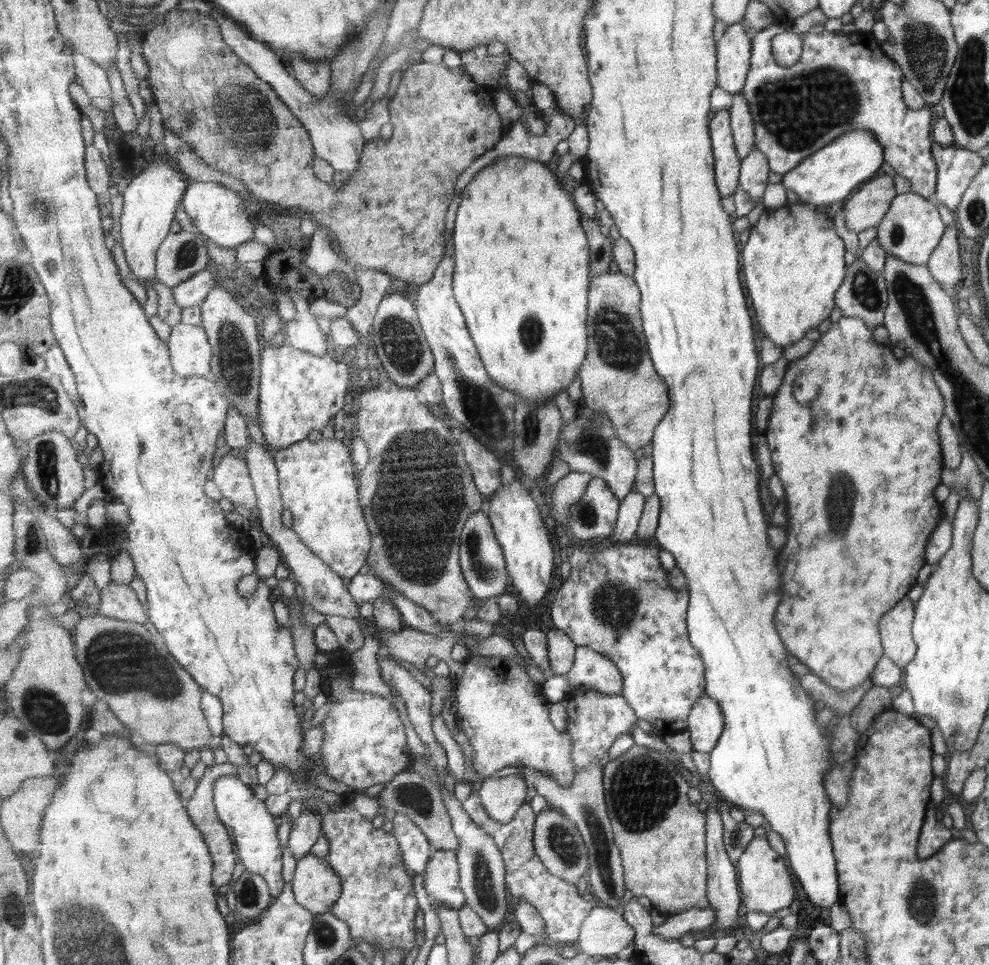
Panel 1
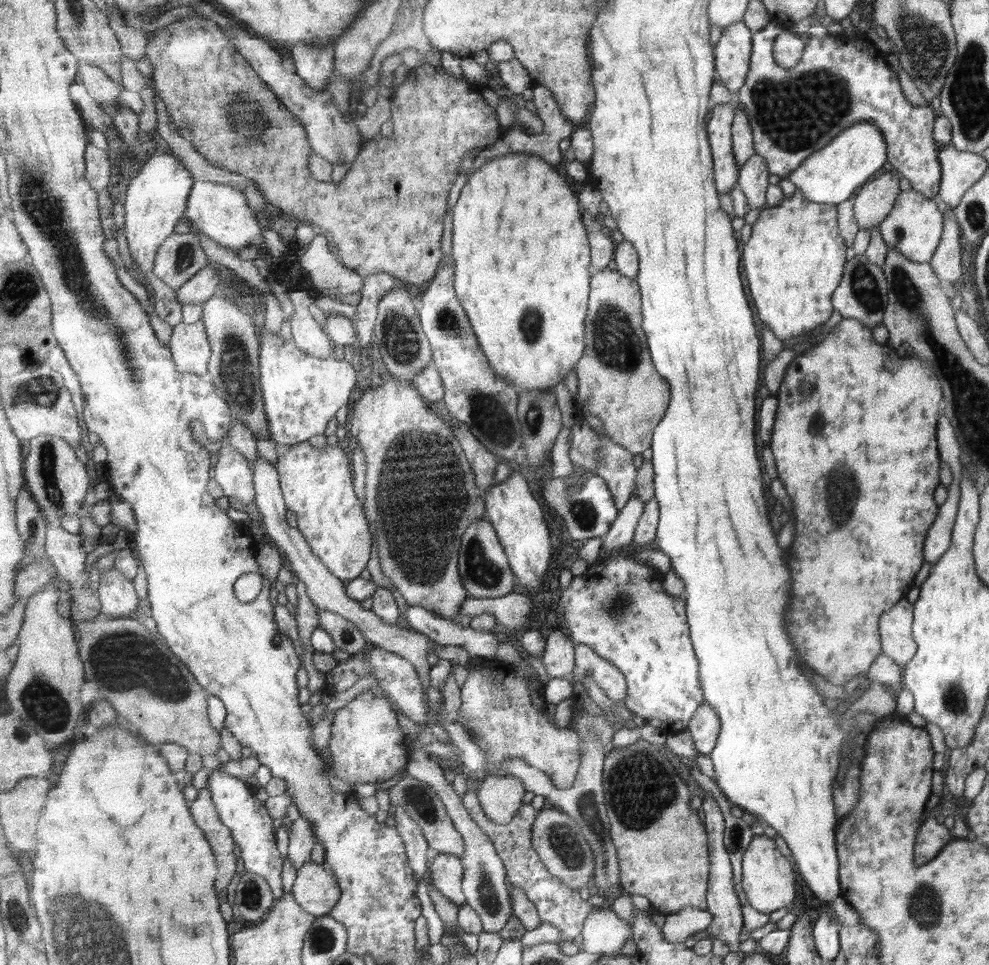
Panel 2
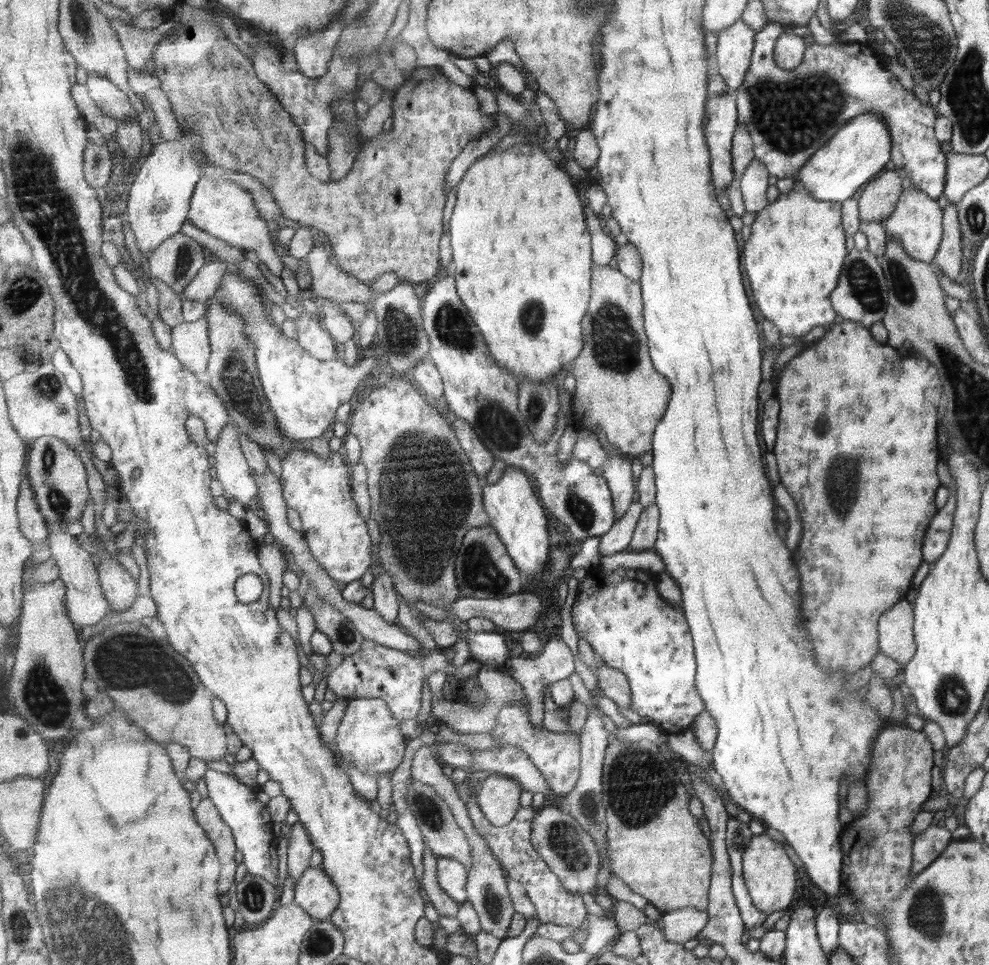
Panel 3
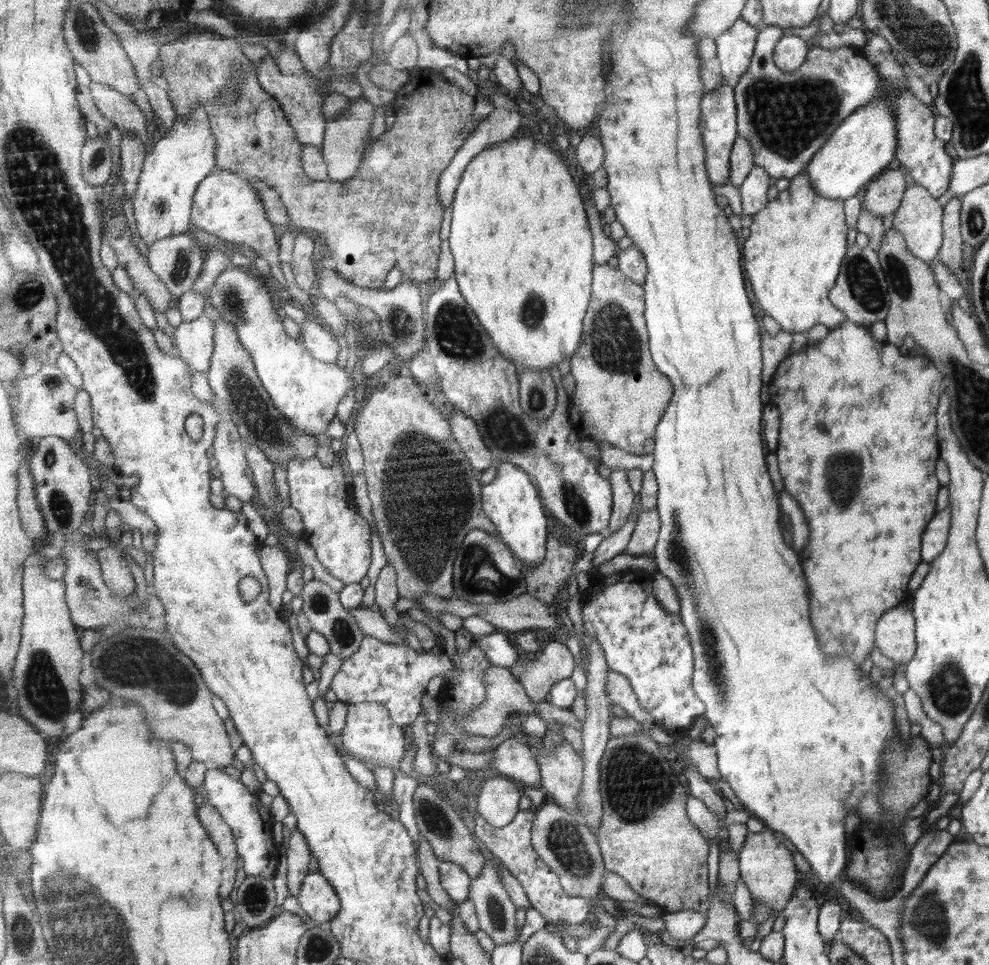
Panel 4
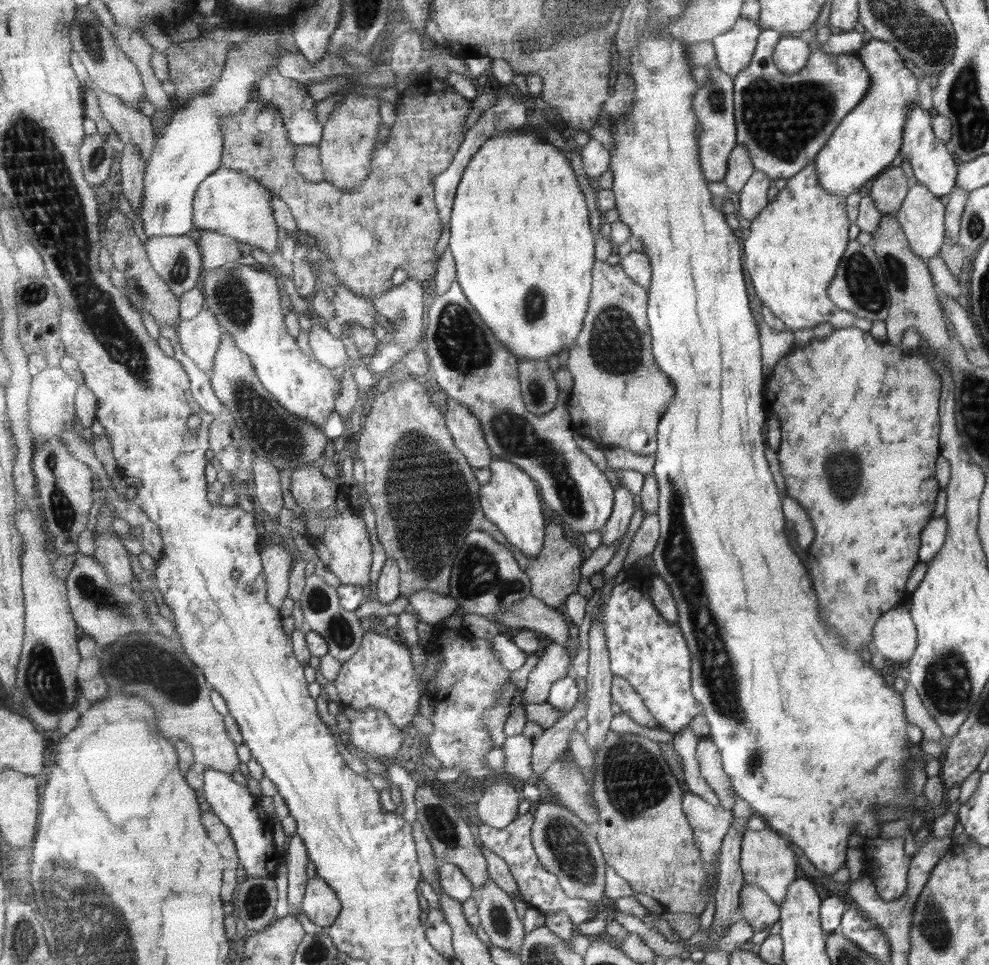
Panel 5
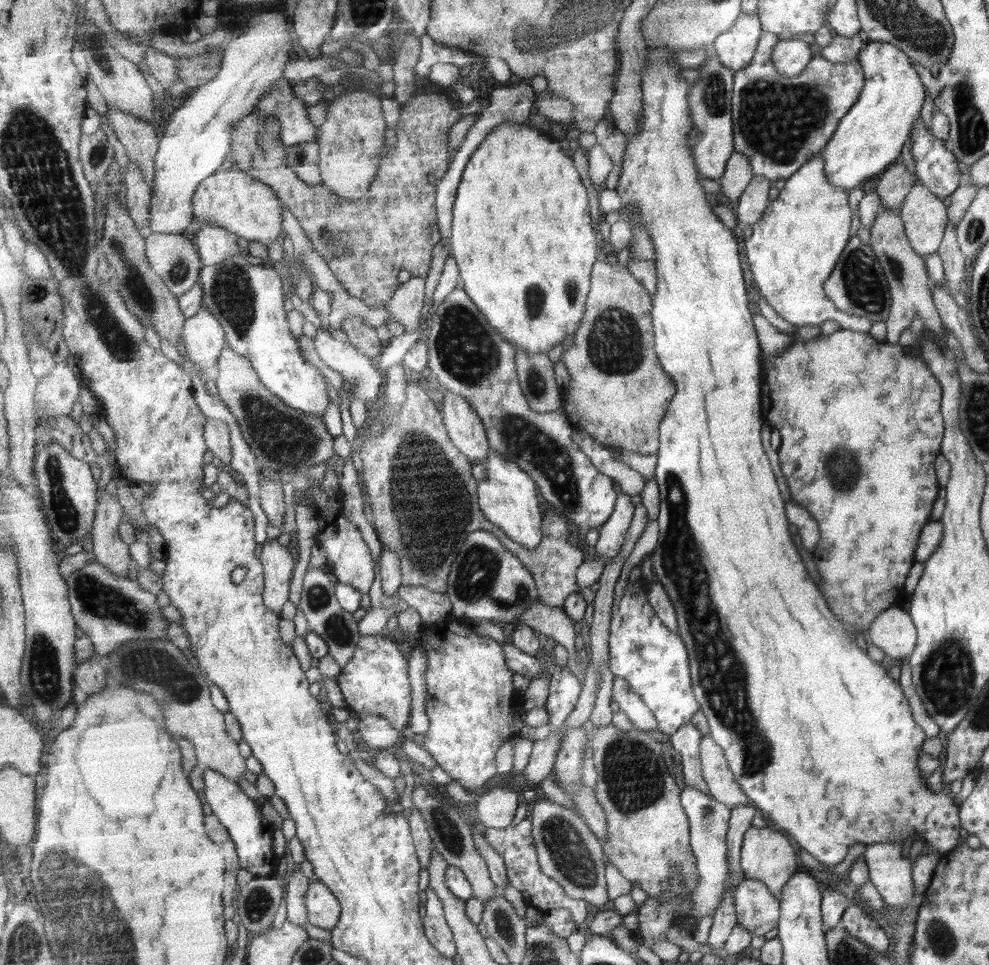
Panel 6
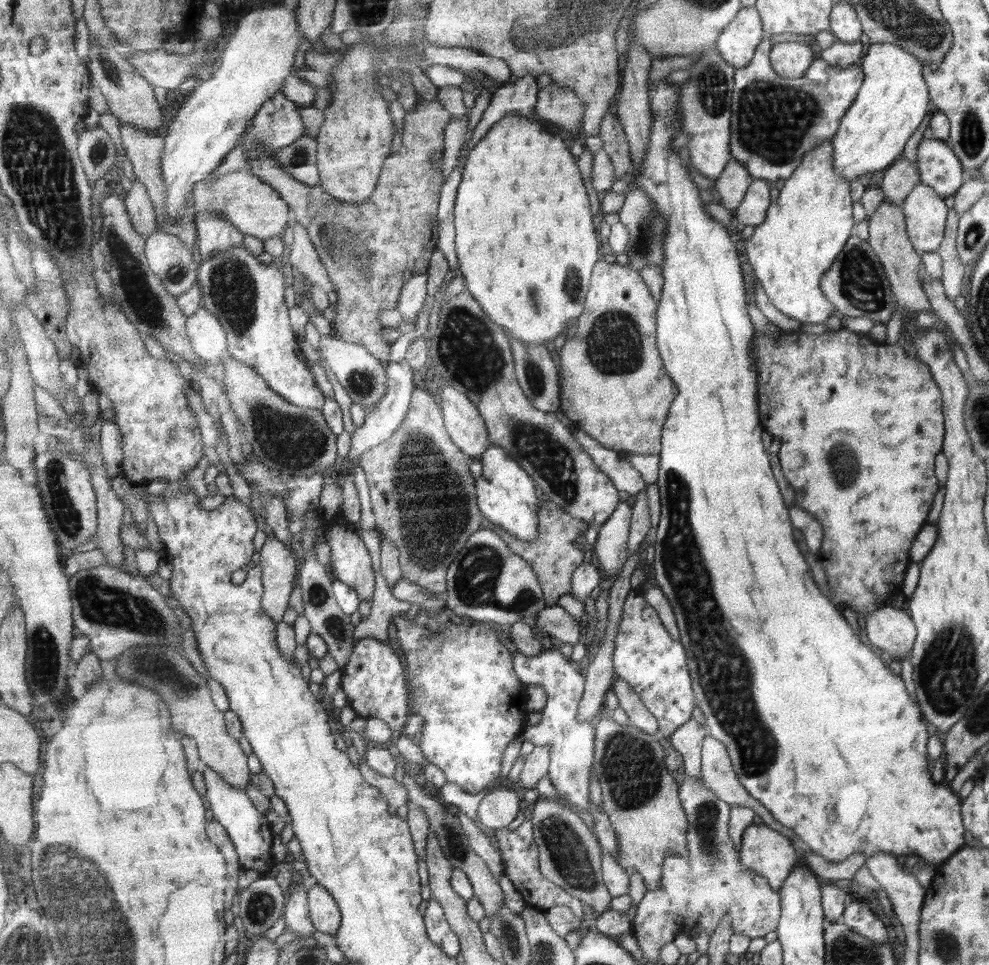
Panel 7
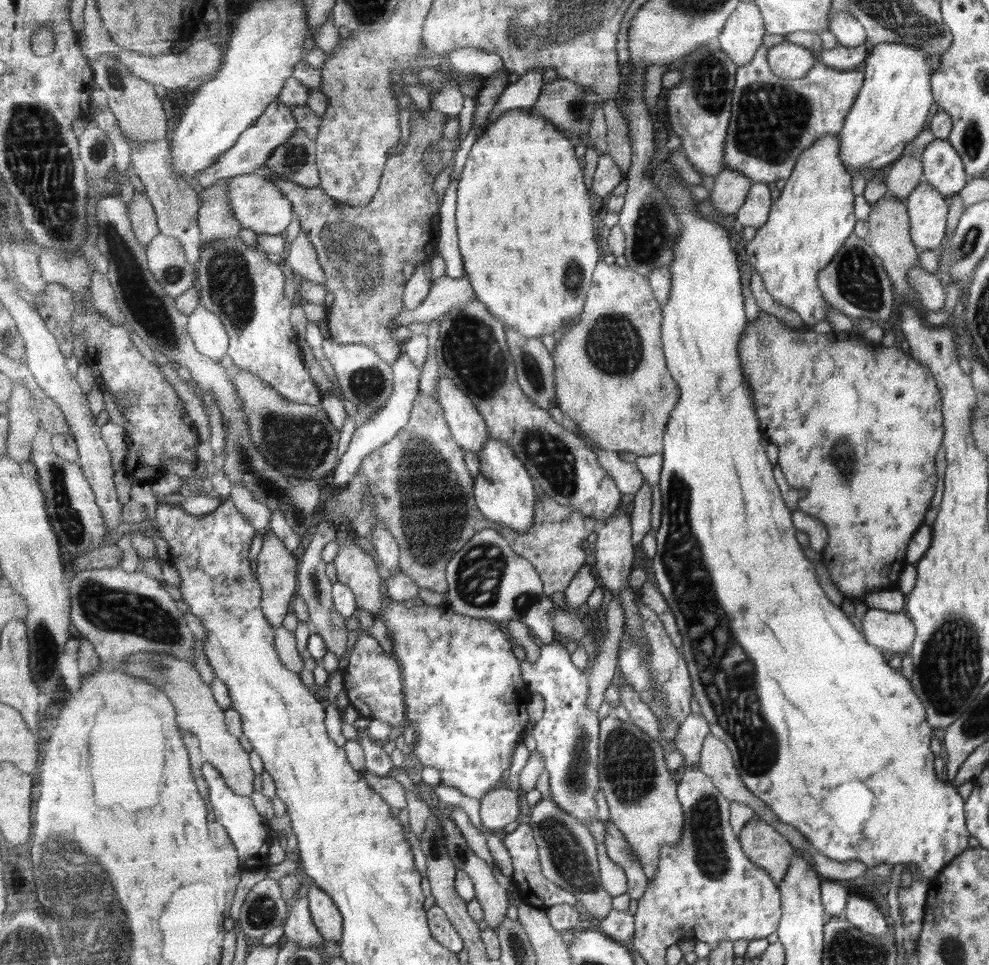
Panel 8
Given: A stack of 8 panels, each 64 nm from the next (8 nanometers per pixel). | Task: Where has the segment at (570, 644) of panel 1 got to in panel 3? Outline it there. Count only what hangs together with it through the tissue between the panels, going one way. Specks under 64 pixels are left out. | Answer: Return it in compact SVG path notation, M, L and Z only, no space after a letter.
M557 635L549 639L543 647L541 654L535 658L510 657L505 664L506 670L513 676L513 679L523 686L523 692L529 702L527 711L529 712L529 723L535 727L542 727L544 721L544 711L546 708L545 691L553 684L563 678L575 673L575 658L569 650L569 646Z

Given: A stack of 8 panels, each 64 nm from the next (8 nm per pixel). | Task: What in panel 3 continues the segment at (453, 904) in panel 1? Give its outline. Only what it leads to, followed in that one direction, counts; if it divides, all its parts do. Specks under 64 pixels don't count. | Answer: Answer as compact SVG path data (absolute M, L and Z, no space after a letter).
M439 857L437 861L438 879L443 890L457 902L467 902L468 868L458 859Z

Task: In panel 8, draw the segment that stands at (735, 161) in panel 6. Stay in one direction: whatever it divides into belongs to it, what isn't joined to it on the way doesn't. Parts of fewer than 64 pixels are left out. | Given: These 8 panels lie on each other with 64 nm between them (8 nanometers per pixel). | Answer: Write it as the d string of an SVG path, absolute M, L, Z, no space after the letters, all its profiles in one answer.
M725 169L714 176L713 188L706 193L720 214L736 214L753 183L738 170Z

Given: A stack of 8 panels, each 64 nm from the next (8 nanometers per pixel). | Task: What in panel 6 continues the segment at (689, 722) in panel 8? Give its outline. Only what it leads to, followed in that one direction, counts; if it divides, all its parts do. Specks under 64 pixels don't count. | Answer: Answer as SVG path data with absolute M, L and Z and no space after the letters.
M687 723L683 725L669 740L672 746L681 754L682 772L686 780L686 785L701 790L703 794L710 796L710 788L707 787L706 780L703 779L702 760L700 750L703 735L695 724Z

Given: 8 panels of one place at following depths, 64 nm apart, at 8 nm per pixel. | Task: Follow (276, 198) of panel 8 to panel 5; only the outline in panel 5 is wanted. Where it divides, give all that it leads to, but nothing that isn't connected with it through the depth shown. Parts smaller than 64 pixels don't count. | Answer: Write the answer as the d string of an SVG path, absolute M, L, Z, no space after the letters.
M221 166L199 185L194 198L194 221L203 230L220 232L239 242L246 242L252 248L261 248L271 257L273 253L279 252L279 241L284 235L277 224L271 199L270 189L251 175Z

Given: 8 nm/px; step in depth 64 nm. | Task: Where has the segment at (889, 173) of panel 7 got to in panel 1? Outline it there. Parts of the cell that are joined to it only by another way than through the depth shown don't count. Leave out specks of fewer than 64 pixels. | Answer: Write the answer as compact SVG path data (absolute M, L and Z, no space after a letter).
M885 174L864 182L851 198L843 201L846 227L856 232L856 234L866 228L876 227L883 218L883 215L887 212L891 199L895 195L896 192L894 189L893 177L891 175Z

